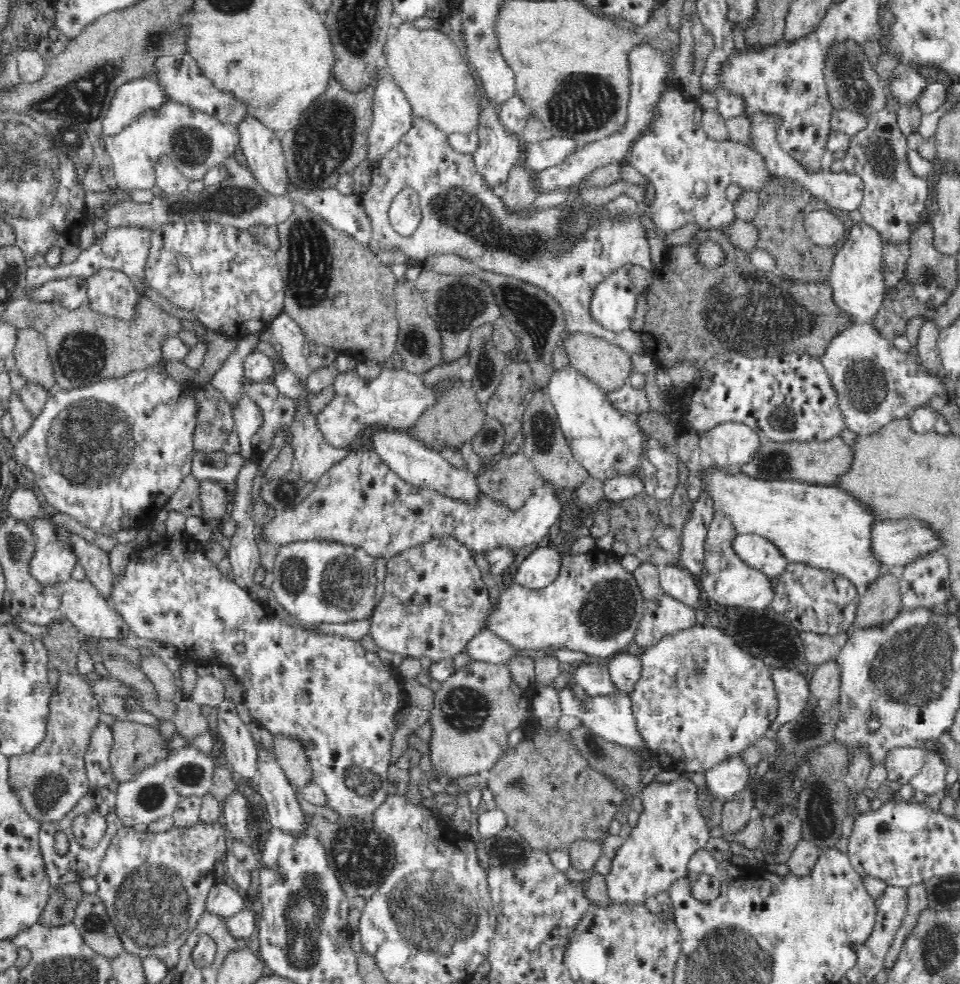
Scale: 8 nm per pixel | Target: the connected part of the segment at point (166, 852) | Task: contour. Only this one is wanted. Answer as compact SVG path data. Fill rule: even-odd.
M221 818L216 822L198 819L192 826L175 827L166 832L138 832L122 825L104 852L96 882L97 895L123 945L123 950L138 955L142 960L156 956L169 968L178 964L178 950L206 910L206 898L217 884L214 864L224 861L229 850L227 831Z

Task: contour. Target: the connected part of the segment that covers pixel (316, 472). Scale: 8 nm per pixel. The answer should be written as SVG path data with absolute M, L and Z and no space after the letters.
M300 395L295 401L296 410L290 421L289 443L302 479L317 481L334 464L346 459L350 452L333 448L326 442L318 428L318 414L310 409L310 396Z

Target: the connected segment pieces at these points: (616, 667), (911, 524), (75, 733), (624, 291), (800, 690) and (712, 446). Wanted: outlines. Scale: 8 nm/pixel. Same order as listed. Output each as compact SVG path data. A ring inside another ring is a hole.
M628 650L607 659L606 664L618 691L622 690L624 694L634 692L642 677L643 665L640 655Z
M912 517L901 519L878 520L872 528L872 549L876 551L876 557L886 567L906 566L918 558L924 558L926 554L934 551L942 551L942 537L936 533L936 529L928 521L914 519Z
M61 672L58 686L50 697L46 732L42 742L34 750L20 756L12 756L9 761L9 784L18 802L24 807L28 816L42 824L57 824L65 816L75 811L77 802L93 791L85 771L85 754L90 746L91 735L99 724L99 706L94 698L91 684L75 672Z
M627 267L618 268L594 290L591 312L594 319L608 331L626 332L632 326L638 298Z
M774 668L771 676L778 703L776 721L782 725L796 720L806 708L806 701L810 696L808 682L790 668Z
M726 422L699 437L703 466L714 464L720 468L742 466L754 459L761 450L762 438L750 426Z

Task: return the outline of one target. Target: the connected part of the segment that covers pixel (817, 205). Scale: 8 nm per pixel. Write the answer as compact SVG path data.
M772 176L758 194L758 212L756 212L750 220L743 220L744 224L750 224L754 226L754 229L758 230L756 248L770 252L772 258L774 258L774 262L776 262L777 273L784 274L786 281L792 283L817 283L819 281L810 280L808 274L812 274L814 278L822 278L822 281L827 281L831 274L833 258L835 257L838 247L822 248L813 244L805 232L805 219L810 216L812 211L827 210L829 207L814 198L802 186L798 185L798 183L785 177Z

